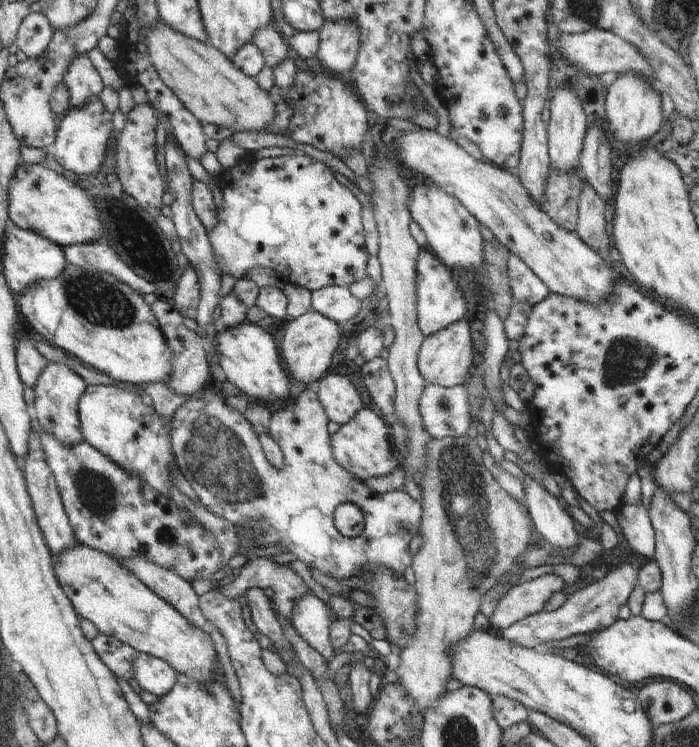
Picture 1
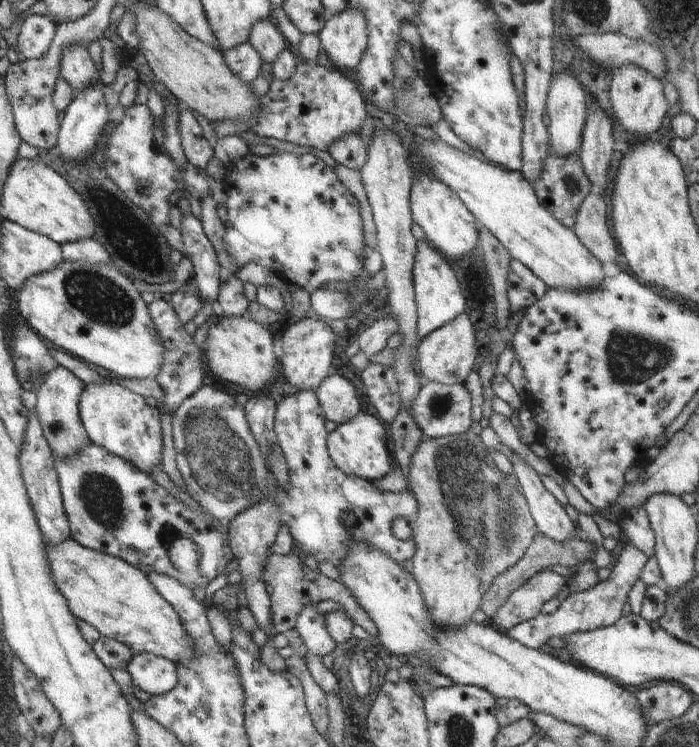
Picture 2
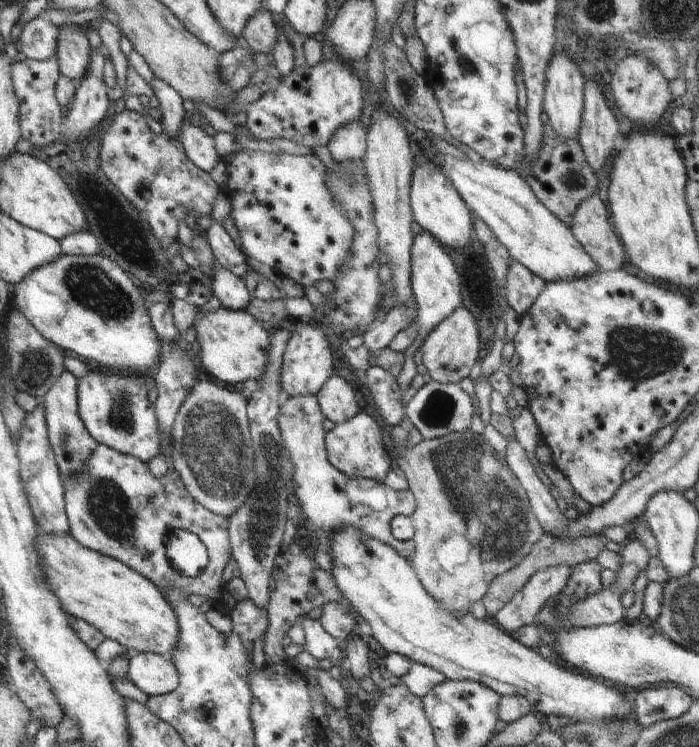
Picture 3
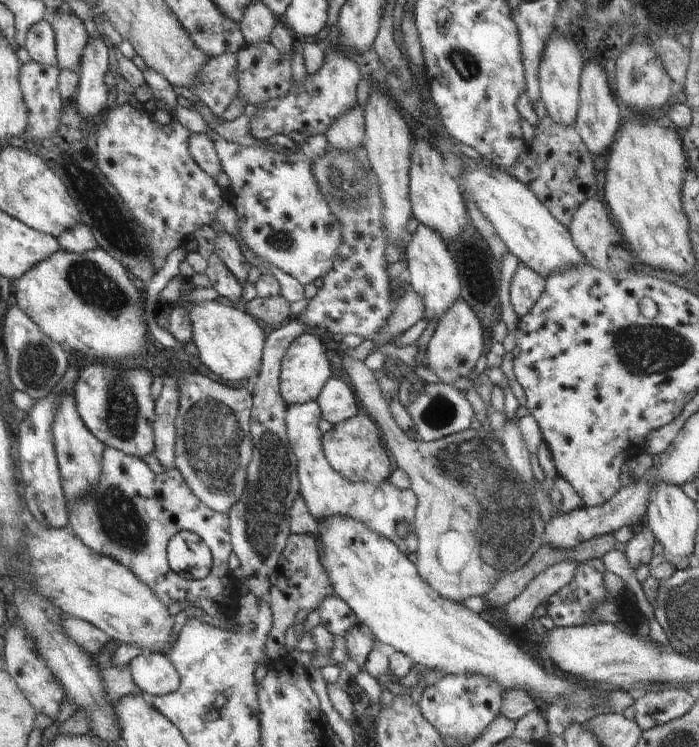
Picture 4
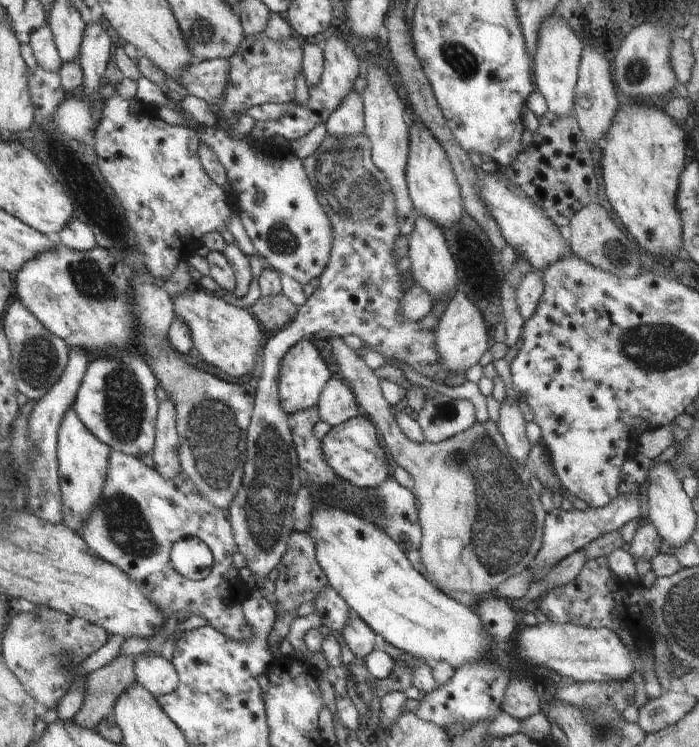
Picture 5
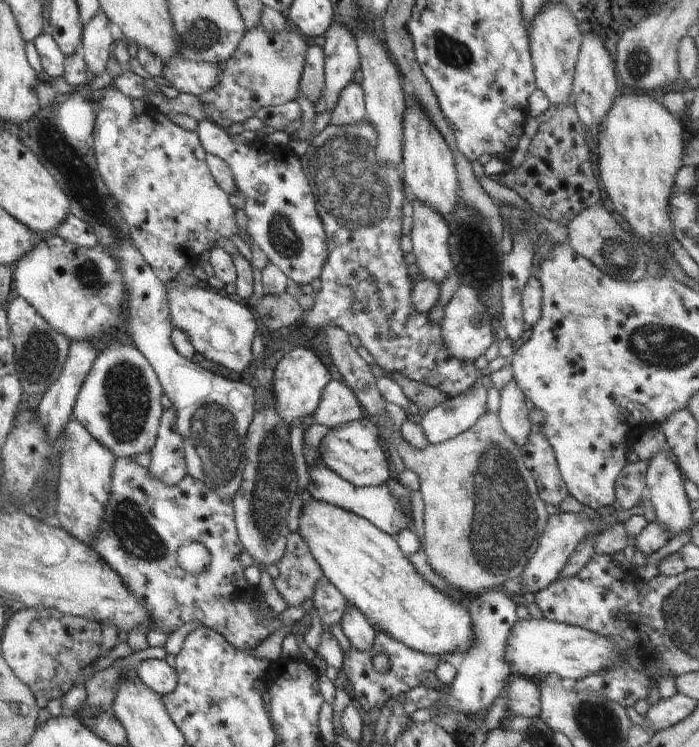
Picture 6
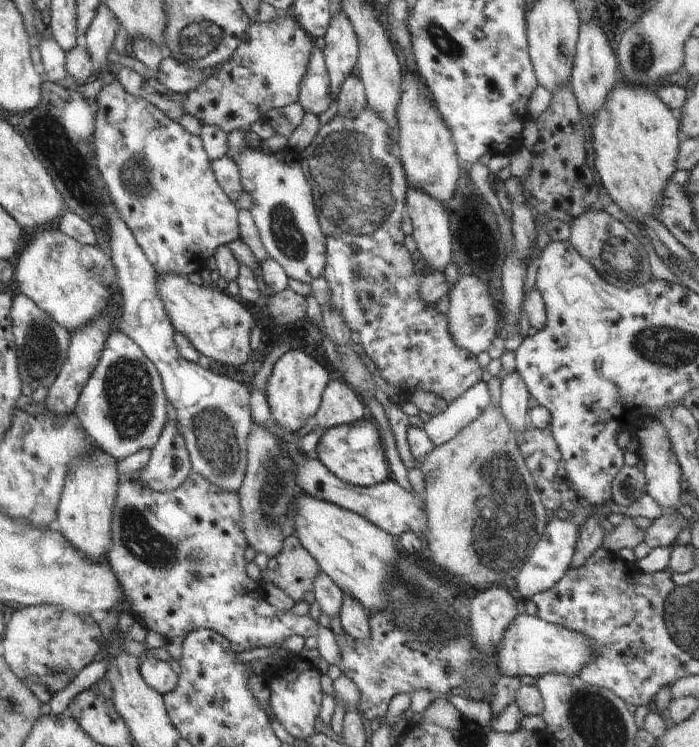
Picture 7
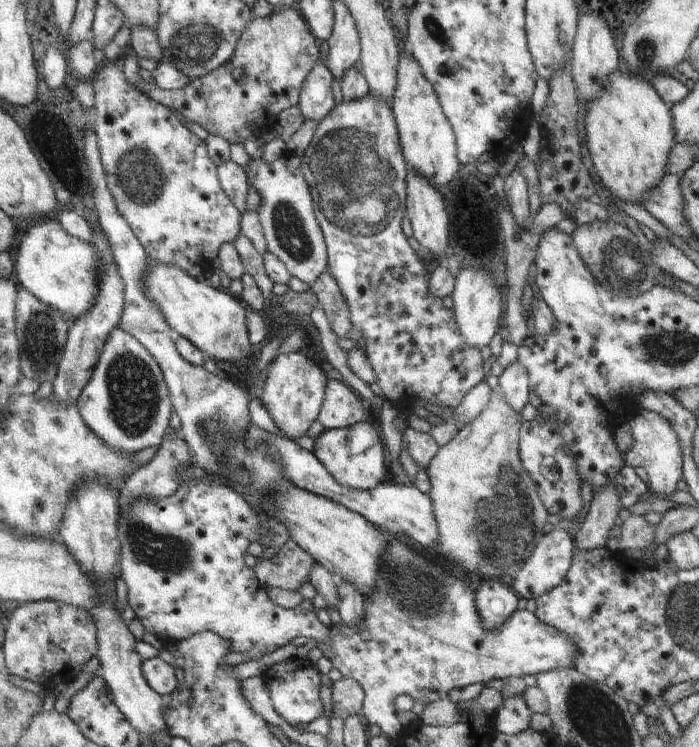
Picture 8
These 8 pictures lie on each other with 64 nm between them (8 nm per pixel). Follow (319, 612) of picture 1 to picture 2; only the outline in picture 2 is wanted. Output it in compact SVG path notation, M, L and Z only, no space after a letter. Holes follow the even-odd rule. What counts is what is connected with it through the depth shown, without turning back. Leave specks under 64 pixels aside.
M308 604L302 610L302 614L296 620L295 628L302 638L303 649L312 652L314 656L320 658L328 656L337 646L326 630L324 615L318 610L317 604Z

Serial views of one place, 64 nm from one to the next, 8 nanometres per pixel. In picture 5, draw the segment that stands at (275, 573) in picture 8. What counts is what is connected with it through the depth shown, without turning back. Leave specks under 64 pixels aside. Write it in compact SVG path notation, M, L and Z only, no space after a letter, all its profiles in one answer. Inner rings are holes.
M292 531L290 533L286 550L280 559L278 578L275 581L274 598L276 598L276 611L278 616L290 614L297 610L302 604L313 602L316 594L320 590L324 590L322 586L329 584L326 574L322 572L322 568L316 560L316 553L314 552L314 540L308 534Z

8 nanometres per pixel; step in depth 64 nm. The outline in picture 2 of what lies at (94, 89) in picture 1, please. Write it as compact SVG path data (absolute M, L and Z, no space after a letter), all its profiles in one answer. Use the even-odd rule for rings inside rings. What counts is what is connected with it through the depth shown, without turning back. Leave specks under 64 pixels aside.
M72 44L62 52L61 77L76 90L90 88L101 82L100 71L95 65L88 48L82 44Z

